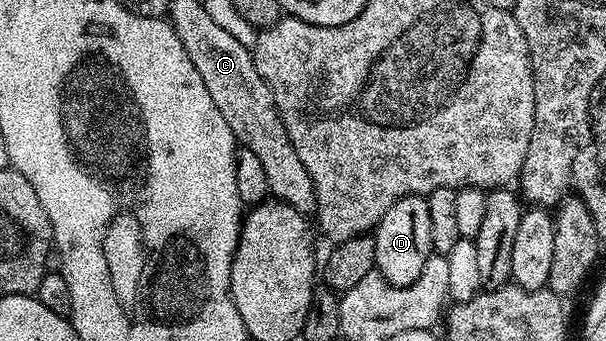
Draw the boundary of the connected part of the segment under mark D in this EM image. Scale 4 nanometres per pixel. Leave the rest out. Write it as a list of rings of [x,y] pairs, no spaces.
[[[405,196],[400,198],[380,218],[378,227],[373,229],[375,242],[374,267],[389,284],[408,286],[424,274],[424,266],[432,255],[432,222],[428,219],[428,202],[424,196]]]

